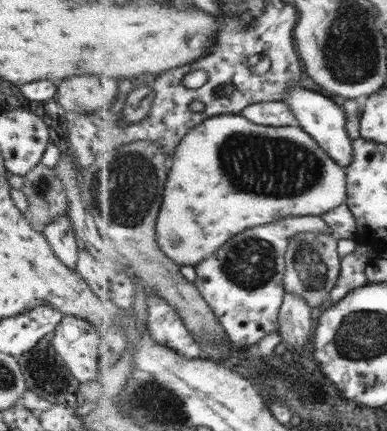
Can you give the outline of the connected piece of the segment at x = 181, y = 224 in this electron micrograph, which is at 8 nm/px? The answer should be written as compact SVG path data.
M223 114L204 120L204 122L190 130L180 141L180 144L176 146L176 152L170 159L173 163L171 164L167 181L163 206L157 218L157 242L164 252L181 266L196 266L200 264L204 258L218 253L222 246L227 245L238 234L244 233L246 230L254 228L254 226L268 225L272 222L278 222L284 217L303 217L308 215L320 217L327 214L330 210L343 206L349 198L347 194L347 171L340 166L340 163L336 163L327 150L324 150L319 145L319 142L312 138L312 135L308 134L308 131L305 131L302 126L260 126L260 124L254 124L243 114Z

